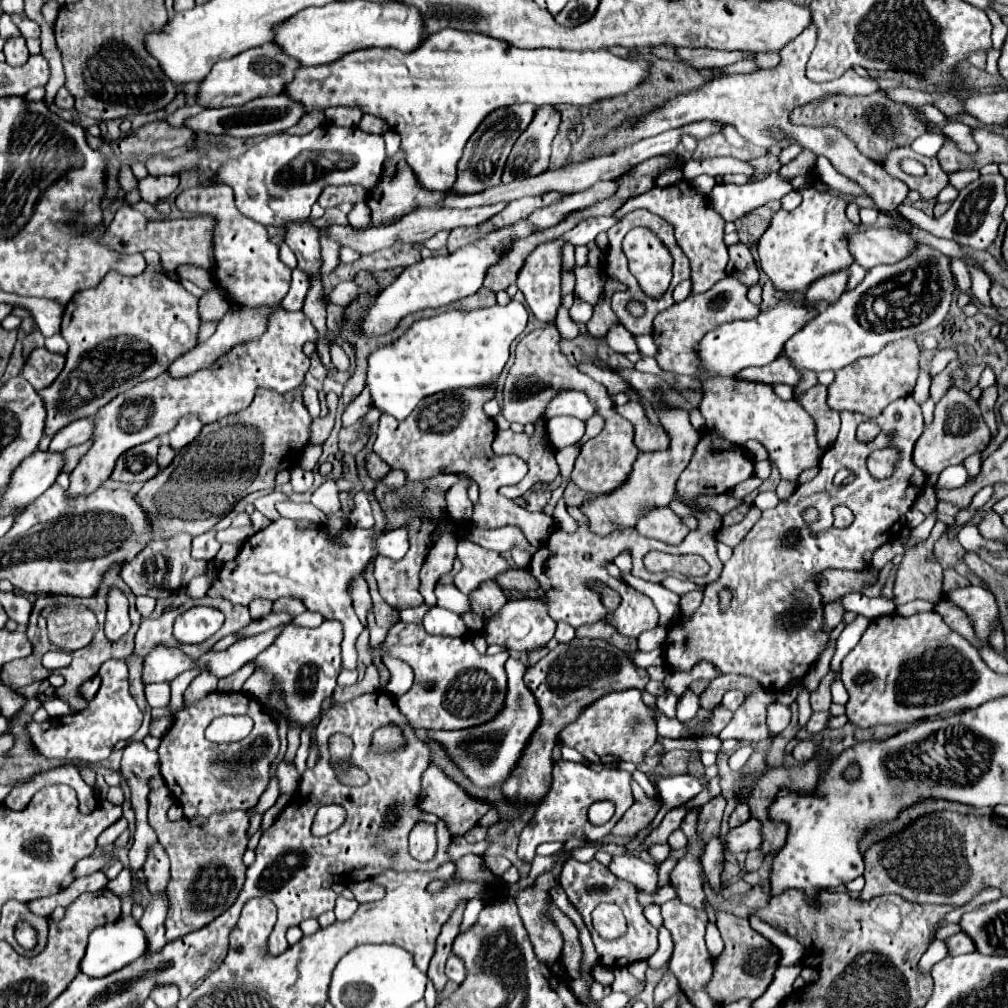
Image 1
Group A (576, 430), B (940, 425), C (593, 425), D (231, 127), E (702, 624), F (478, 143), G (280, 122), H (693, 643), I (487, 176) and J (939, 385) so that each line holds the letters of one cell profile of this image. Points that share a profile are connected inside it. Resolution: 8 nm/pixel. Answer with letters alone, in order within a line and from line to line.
A
B
C
D G
E H
F I
J

